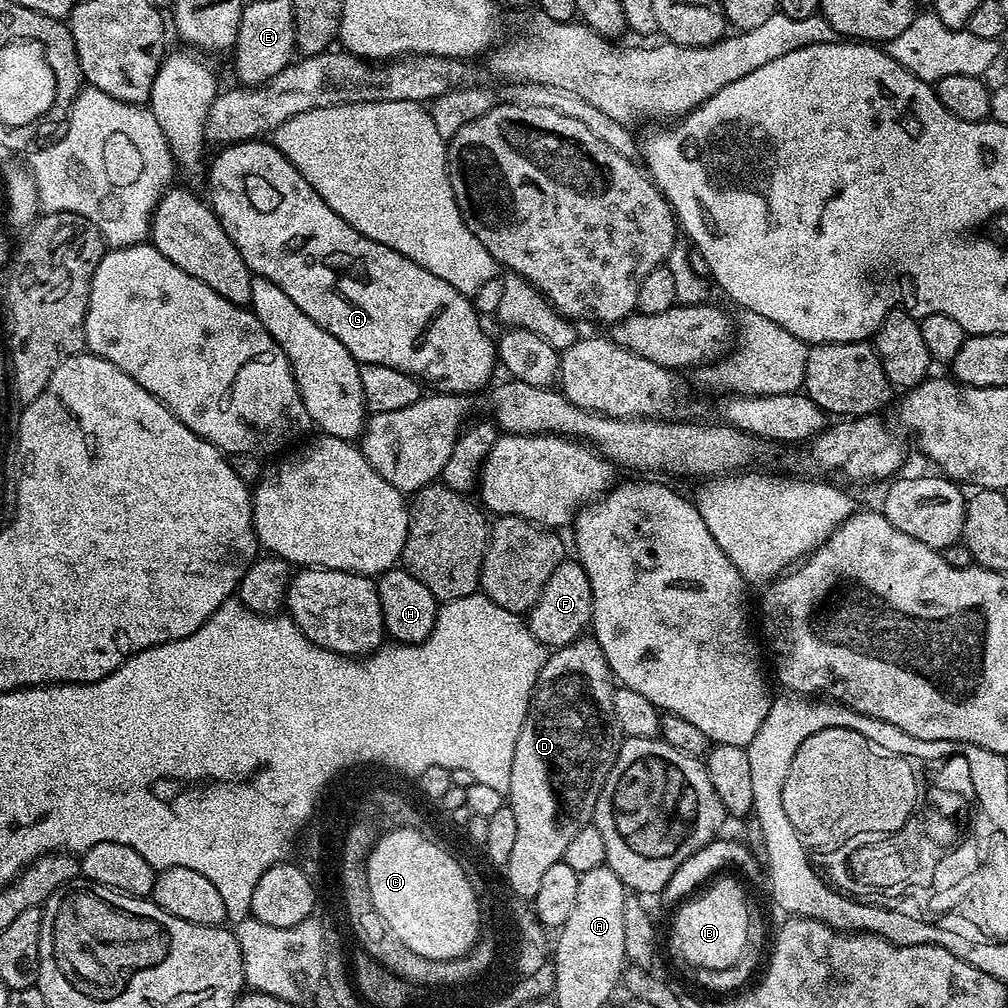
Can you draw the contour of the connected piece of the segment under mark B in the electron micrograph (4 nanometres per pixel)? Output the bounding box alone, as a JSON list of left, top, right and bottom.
[672,878,748,970]

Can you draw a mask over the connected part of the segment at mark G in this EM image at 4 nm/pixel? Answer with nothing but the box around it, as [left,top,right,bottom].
[207,138,498,394]

